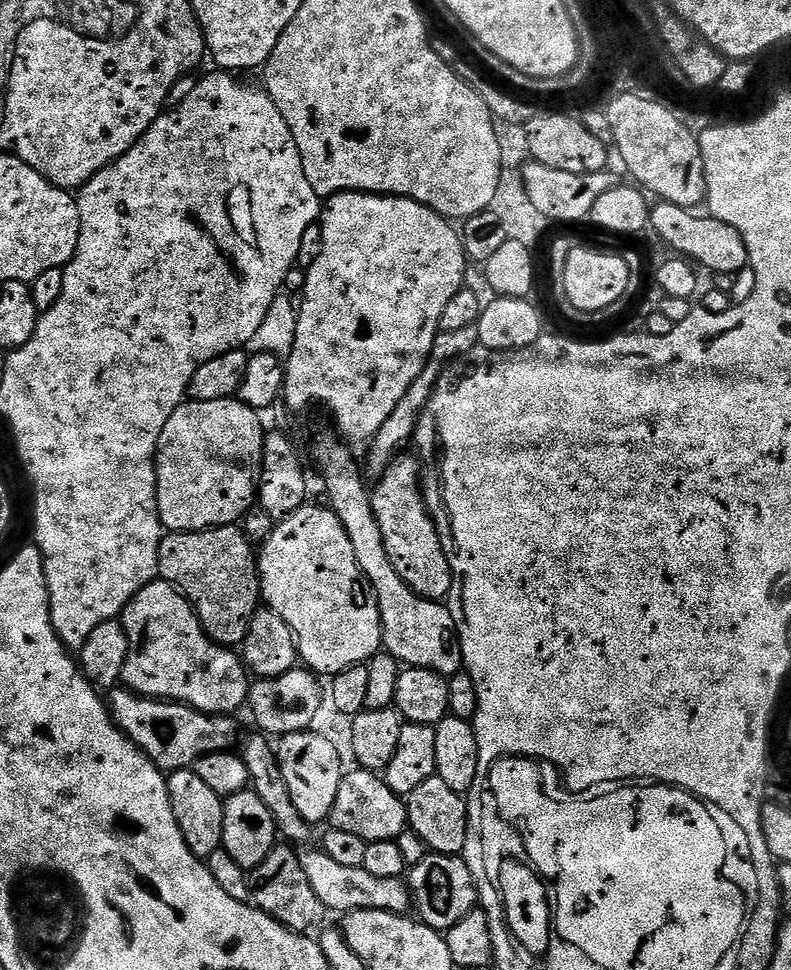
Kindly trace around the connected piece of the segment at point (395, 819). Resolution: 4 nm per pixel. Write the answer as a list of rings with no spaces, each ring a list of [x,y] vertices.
[[[359,766],[353,769],[353,772],[345,771],[340,777],[338,794],[334,797],[334,806],[327,823],[338,830],[358,834],[358,838],[369,844],[397,840],[408,828],[408,805],[405,797],[394,794],[383,775],[367,772]]]

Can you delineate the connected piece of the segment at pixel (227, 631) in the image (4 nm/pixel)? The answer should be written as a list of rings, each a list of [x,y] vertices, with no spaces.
[[[239,527],[207,528],[204,532],[168,532],[160,542],[158,566],[159,579],[173,584],[187,596],[204,631],[216,643],[243,645],[248,624],[258,611],[262,597],[258,560],[253,545]]]

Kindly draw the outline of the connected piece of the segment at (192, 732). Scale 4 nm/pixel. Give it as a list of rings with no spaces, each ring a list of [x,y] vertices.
[[[127,690],[113,691],[111,696],[110,711],[116,727],[165,773],[192,768],[206,754],[226,752],[237,747],[236,724],[231,715],[212,716],[209,712],[199,712],[189,704],[177,704],[175,700],[153,700],[151,696],[140,696]]]

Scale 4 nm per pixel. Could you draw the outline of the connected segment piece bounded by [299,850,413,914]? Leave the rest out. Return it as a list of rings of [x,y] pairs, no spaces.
[[[323,850],[299,853],[302,870],[306,870],[306,879],[310,882],[310,890],[320,899],[325,909],[333,908],[339,914],[347,914],[354,910],[382,910],[383,912],[407,913],[413,907],[412,893],[403,879],[374,878],[374,874],[366,874],[363,868],[341,866],[334,858],[327,856]]]

